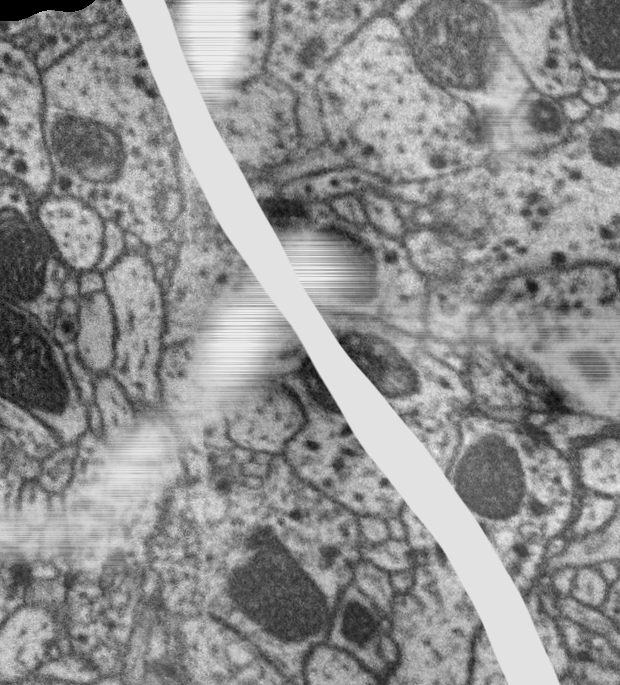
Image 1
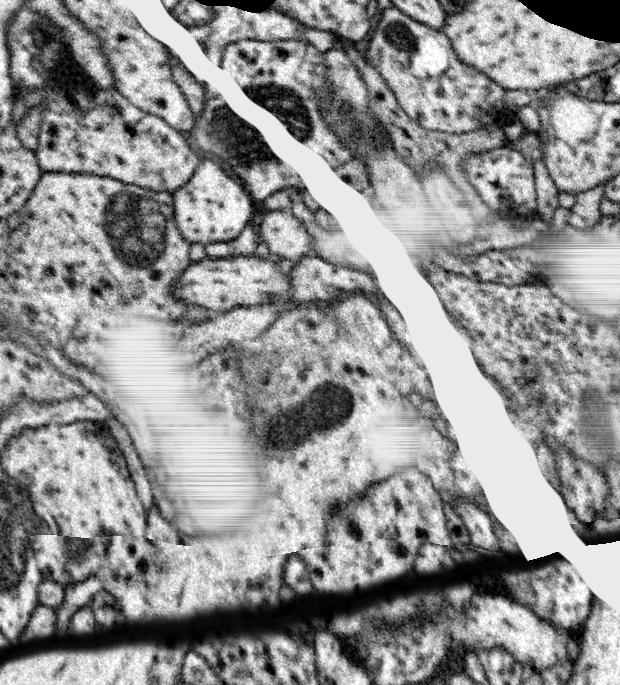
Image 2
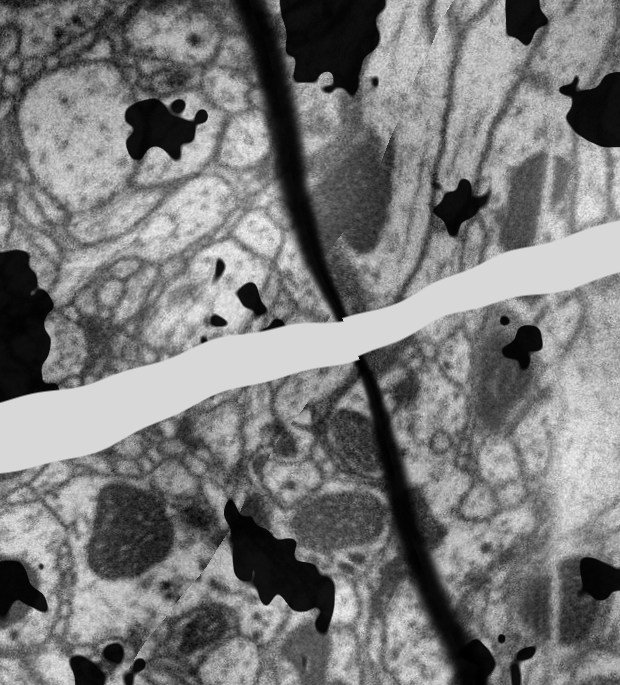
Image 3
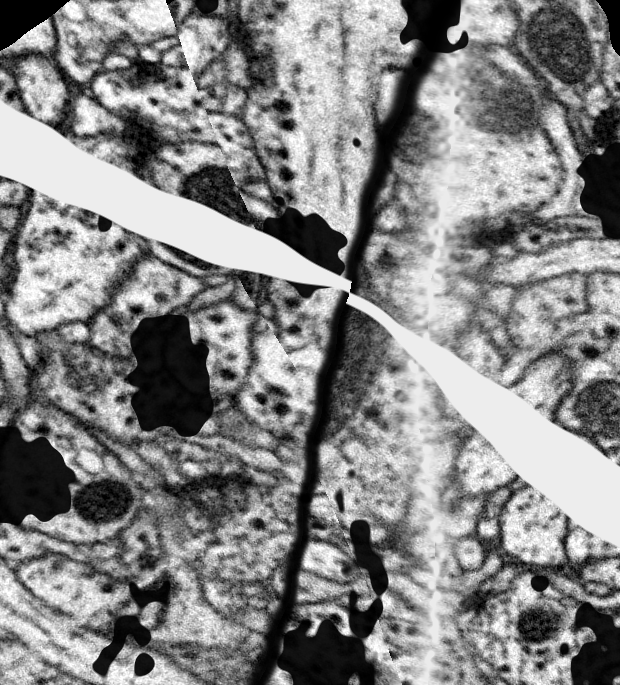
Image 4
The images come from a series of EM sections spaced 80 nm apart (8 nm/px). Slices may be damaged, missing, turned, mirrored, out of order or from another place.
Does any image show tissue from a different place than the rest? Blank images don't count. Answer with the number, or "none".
3

